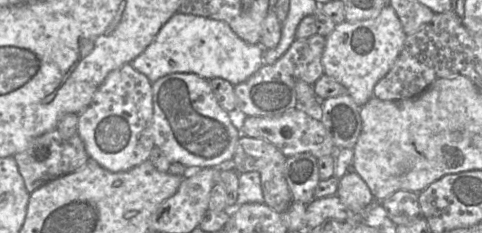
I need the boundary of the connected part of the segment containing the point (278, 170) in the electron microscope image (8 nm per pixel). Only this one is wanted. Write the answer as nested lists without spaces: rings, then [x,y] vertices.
[[[242,135],[230,167],[238,174],[258,172],[264,203],[283,213],[294,201],[284,175],[286,159],[270,142]]]

